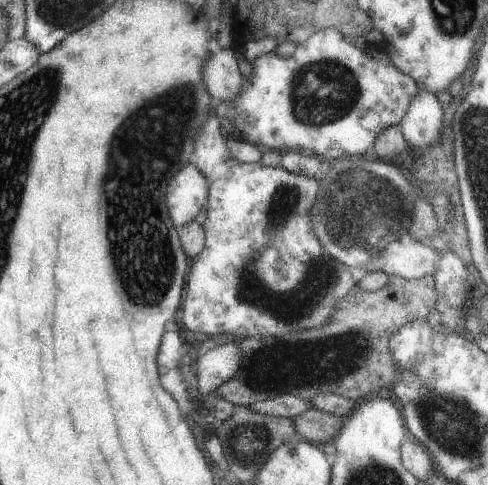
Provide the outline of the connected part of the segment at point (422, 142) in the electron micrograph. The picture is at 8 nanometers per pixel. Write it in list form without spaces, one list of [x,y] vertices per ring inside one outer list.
[[[417,89],[415,98],[407,106],[403,120],[399,120],[399,132],[411,150],[423,151],[437,140],[441,128],[441,106],[437,97],[427,90]]]

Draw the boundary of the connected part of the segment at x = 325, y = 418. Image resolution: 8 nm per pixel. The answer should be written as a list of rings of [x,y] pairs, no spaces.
[[[314,408],[292,418],[295,433],[318,446],[337,436],[343,426],[343,419]]]

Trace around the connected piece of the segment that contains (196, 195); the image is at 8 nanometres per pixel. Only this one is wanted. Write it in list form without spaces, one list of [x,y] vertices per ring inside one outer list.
[[[191,163],[185,164],[167,186],[167,212],[175,226],[185,226],[195,220],[205,204],[208,184]]]

